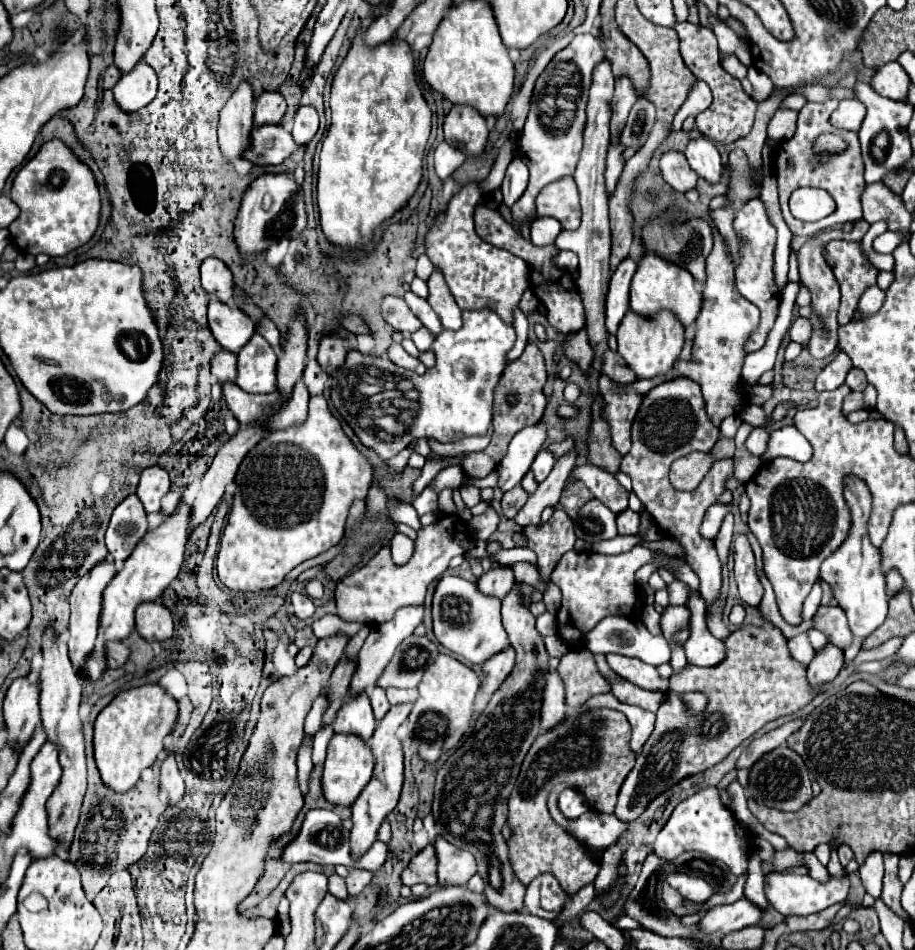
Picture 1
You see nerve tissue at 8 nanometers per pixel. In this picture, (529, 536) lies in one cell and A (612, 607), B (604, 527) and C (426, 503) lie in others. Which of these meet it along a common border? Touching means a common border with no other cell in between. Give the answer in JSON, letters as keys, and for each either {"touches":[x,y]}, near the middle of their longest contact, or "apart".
{"A":{"touches":[557,562]},"B":{"touches":[574,529]},"C":"apart"}

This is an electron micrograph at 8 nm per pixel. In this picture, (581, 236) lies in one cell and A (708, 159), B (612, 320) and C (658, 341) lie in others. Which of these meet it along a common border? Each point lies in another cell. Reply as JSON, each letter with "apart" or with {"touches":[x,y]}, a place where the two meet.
{"A":"apart","B":{"touches":[604,307]},"C":{"touches":[627,364]}}

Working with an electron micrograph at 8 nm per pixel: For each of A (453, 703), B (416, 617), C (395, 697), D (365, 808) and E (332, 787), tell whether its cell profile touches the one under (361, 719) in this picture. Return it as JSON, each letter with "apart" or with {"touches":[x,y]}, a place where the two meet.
{"A":"apart","B":{"touches":[358,693]},"C":"apart","D":{"touches":[373,732]},"E":{"touches":[352,734]}}

